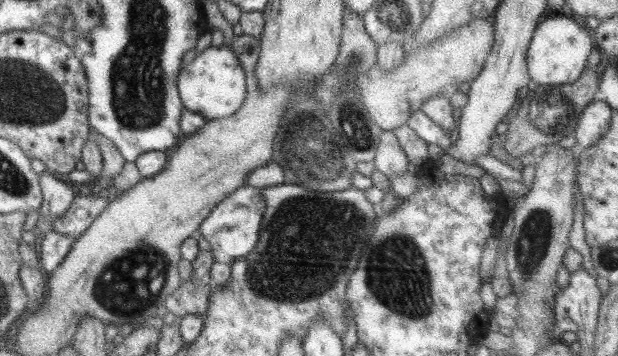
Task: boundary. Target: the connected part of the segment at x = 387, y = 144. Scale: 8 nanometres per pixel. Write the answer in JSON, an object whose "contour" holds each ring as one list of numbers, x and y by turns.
{"contour":[[392,130,383,131,380,135,373,163,374,168,384,174,389,181,406,172,409,162]]}

